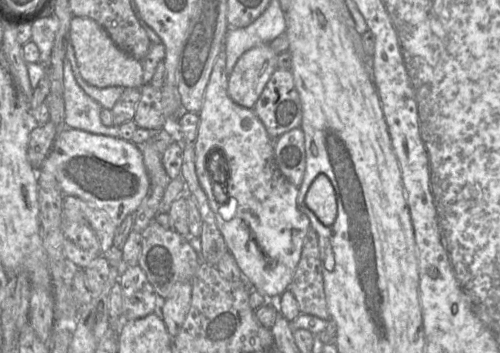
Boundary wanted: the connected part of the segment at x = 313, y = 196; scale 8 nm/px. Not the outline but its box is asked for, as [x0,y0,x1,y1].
[305,174,337,225]

